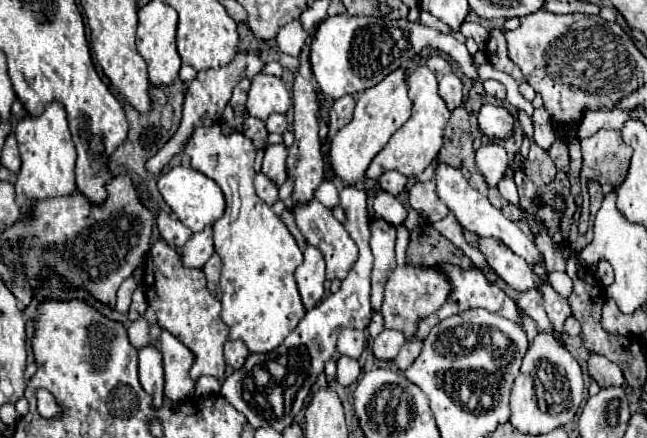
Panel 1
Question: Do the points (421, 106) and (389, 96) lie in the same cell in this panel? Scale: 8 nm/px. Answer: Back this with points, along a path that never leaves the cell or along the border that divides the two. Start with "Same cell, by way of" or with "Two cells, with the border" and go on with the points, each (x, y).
Two cells, with the border (366, 172), (376, 154), (384, 149), (390, 138), (410, 119), (412, 101), (408, 94), (408, 73)

